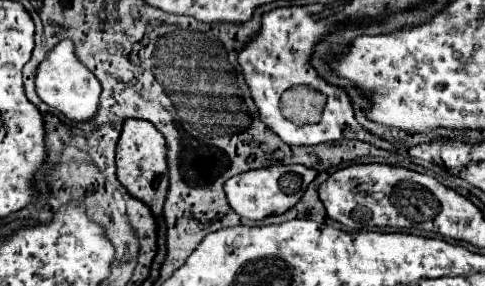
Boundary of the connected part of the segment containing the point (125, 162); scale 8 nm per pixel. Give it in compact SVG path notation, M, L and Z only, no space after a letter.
M127 119L117 143L117 179L139 201L153 207L155 213L163 211L163 201L169 189L169 175L165 165L165 139L143 119Z

